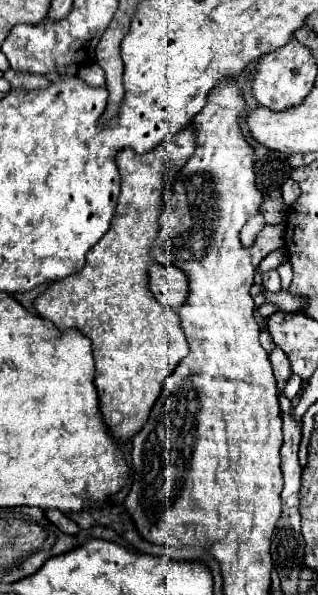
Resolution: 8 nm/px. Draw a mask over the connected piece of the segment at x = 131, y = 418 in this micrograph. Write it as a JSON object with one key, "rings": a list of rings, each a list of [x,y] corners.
{"rings":[[[186,127],[150,153],[136,155],[132,149],[122,149],[116,157],[120,197],[110,231],[90,247],[86,265],[76,275],[52,283],[34,301],[38,315],[52,321],[56,329],[78,329],[92,341],[98,405],[106,429],[120,445],[128,443],[144,427],[150,409],[164,387],[164,379],[190,353],[178,315],[156,303],[148,291],[148,265],[154,263],[150,245],[158,237],[164,187],[174,181],[180,167],[195,151],[195,140],[194,129]]]}

